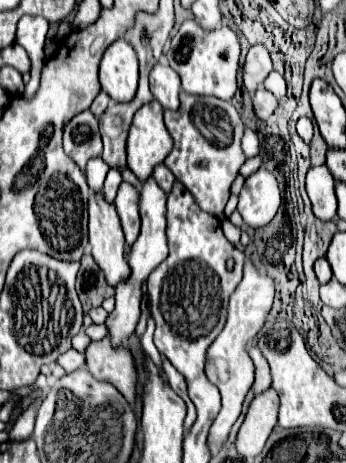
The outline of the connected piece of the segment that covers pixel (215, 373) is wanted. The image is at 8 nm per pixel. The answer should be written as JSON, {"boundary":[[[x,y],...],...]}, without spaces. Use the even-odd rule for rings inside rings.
{"boundary":[[[246,258],[244,278],[238,284],[238,288],[234,290],[234,294],[230,296],[226,326],[218,334],[218,338],[212,342],[212,346],[208,348],[208,358],[206,358],[208,380],[212,384],[216,384],[220,394],[222,394],[222,412],[216,416],[214,426],[210,428],[210,436],[208,436],[210,444],[224,444],[232,424],[240,416],[244,396],[246,396],[246,392],[250,390],[250,386],[254,382],[254,364],[252,364],[252,360],[246,352],[246,344],[262,330],[264,320],[266,320],[266,316],[272,308],[272,302],[274,302],[274,292],[276,292],[274,280],[268,274],[260,274],[254,268],[252,260]]]}

